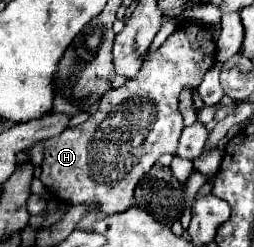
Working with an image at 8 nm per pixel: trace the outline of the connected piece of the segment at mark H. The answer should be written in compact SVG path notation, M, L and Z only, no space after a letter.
M183 23L181 27L177 27L173 35L167 37L167 41L157 51L147 53L143 59L145 61L139 75L127 81L123 87L107 91L107 95L103 95L103 99L99 101L99 109L95 115L91 115L83 125L69 127L61 135L45 141L45 159L41 163L43 185L53 195L57 195L59 201L67 205L83 205L97 201L95 211L87 211L79 221L77 229L81 231L91 231L91 227L99 223L99 219L105 219L107 215L127 211L133 203L137 183L157 163L159 155L163 153L175 155L179 135L185 127L181 113L177 109L179 93L183 87L191 87L195 91L203 81L205 71L215 63L215 43L211 39L211 29L207 25Z

